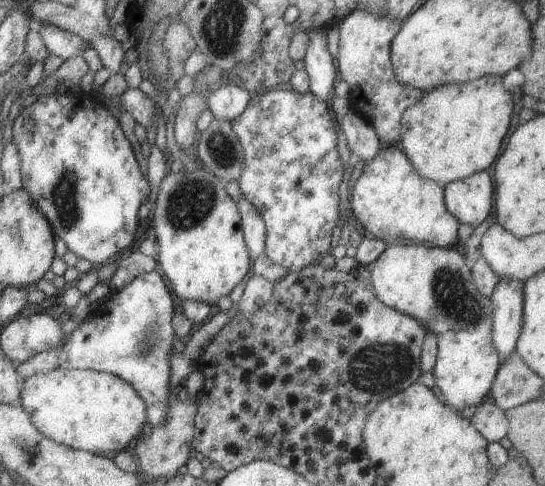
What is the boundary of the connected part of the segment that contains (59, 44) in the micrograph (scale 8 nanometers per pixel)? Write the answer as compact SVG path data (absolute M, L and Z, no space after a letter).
M30 20L29 26L31 30L39 32L41 42L45 44L47 50L53 56L61 56L63 59L74 57L83 54L89 47L88 41L80 36L74 35L71 32L65 32L51 26L51 24L41 24L37 20Z

